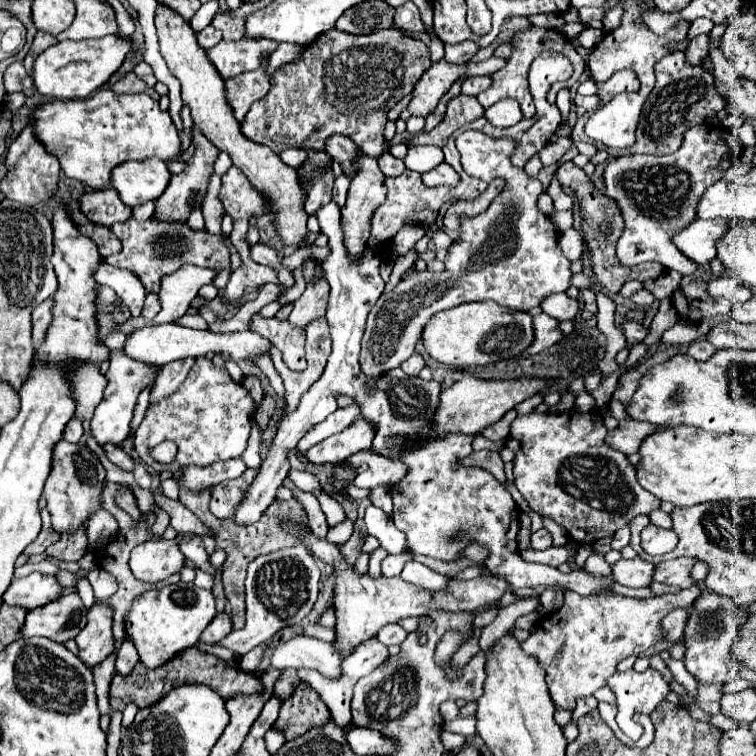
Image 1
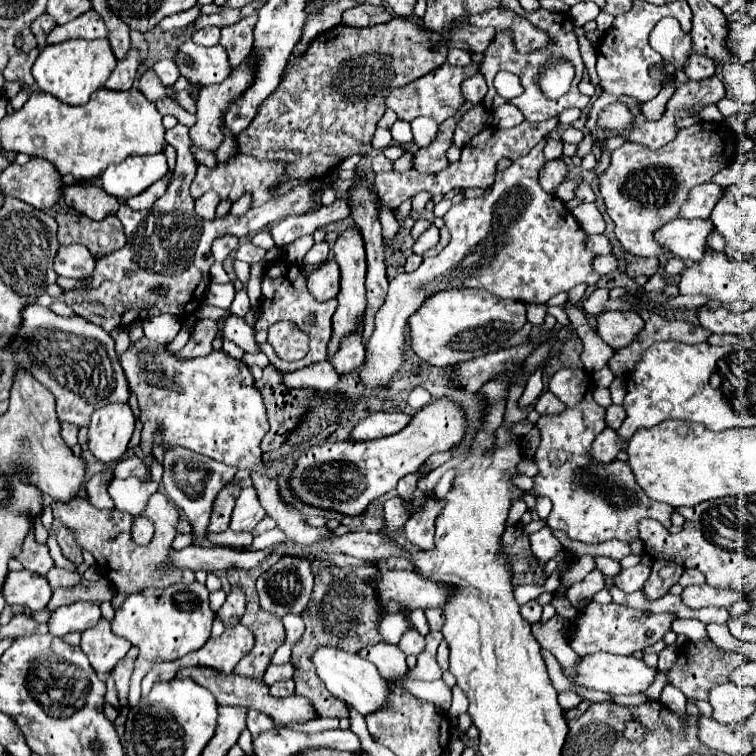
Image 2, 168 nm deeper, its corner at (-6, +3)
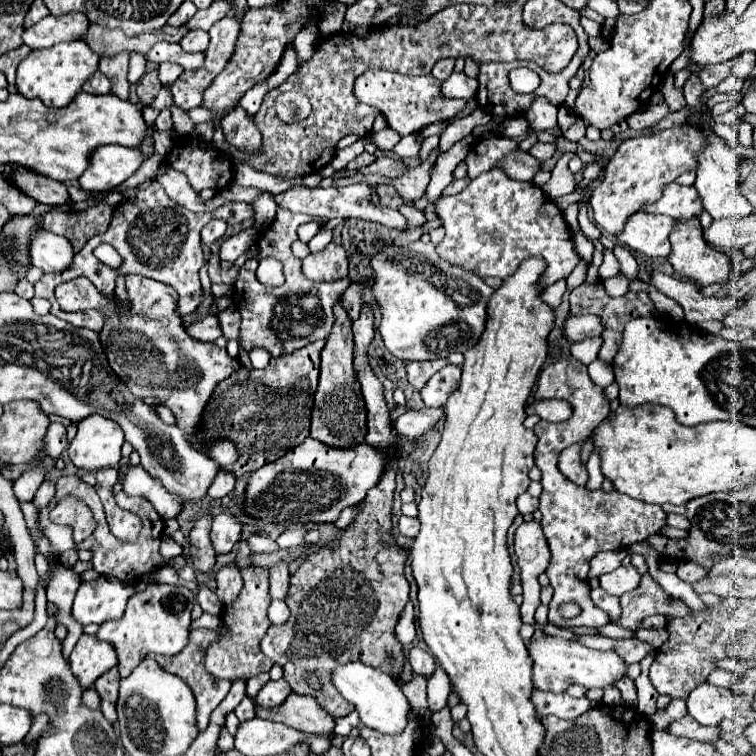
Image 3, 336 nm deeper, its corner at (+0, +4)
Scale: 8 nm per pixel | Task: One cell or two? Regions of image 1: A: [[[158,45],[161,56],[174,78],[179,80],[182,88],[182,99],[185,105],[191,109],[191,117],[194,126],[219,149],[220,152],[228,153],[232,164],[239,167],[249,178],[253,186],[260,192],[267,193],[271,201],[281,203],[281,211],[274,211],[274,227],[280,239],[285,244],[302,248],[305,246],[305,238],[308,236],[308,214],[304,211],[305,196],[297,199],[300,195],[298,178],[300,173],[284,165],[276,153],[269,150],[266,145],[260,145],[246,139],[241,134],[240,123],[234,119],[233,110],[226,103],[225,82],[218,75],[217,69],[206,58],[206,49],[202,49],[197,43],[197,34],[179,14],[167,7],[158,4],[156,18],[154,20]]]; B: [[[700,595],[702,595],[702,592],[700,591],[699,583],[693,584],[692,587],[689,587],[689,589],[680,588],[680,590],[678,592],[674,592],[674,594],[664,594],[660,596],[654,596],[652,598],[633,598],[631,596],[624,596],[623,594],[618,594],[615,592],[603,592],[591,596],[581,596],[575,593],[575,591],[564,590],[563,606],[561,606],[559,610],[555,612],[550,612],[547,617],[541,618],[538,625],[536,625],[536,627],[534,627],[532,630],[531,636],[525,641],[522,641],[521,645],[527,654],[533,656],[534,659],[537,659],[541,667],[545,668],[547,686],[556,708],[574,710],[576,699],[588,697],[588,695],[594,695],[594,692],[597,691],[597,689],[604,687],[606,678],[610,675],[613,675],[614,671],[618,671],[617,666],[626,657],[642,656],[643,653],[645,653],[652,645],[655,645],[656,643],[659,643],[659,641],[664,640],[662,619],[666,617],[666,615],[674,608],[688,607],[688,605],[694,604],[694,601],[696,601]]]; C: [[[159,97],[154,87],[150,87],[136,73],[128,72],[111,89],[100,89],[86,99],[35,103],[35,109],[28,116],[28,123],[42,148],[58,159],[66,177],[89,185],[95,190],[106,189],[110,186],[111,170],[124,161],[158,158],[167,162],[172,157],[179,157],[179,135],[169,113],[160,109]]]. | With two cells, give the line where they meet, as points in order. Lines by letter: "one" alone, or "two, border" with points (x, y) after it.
A: one
B: one
C: two, border (111, 90), (119, 94), (145, 93), (157, 102)

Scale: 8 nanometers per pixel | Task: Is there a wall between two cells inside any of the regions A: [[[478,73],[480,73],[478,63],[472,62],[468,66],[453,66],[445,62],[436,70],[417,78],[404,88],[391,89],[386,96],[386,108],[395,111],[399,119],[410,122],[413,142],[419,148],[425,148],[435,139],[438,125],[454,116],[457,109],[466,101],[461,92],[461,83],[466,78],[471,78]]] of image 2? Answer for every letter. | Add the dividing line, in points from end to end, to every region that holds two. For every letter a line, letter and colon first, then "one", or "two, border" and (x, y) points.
A: two, border (410, 123), (417, 116), (427, 116), (437, 125)

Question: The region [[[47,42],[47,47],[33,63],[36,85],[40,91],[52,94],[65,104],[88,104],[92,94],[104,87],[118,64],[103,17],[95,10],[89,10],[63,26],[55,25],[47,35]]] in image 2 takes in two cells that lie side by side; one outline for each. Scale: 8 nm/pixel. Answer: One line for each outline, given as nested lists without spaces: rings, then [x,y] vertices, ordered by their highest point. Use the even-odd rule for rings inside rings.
[[[89,10],[63,26],[55,25],[52,32],[47,35],[47,42],[48,44],[59,44],[66,40],[99,38],[108,38],[107,26],[98,12]]]
[[[108,38],[74,39],[48,44],[33,63],[32,74],[40,91],[52,94],[65,104],[80,106],[88,104],[92,94],[104,87],[116,64],[118,59]]]

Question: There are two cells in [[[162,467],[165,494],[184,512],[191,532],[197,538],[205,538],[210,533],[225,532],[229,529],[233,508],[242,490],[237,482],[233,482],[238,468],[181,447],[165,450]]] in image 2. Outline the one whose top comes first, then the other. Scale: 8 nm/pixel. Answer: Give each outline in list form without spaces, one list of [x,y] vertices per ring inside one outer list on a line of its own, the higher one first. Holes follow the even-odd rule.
[[[181,447],[165,450],[162,467],[164,468],[162,482],[165,487],[165,494],[178,509],[184,512],[186,521],[189,521],[191,532],[197,538],[205,538],[206,535],[209,535],[207,527],[215,498],[225,485],[234,480],[238,468],[216,462],[212,458]]]
[[[231,481],[219,491],[212,505],[207,533],[225,532],[229,529],[233,508],[241,490],[241,486],[237,482]]]

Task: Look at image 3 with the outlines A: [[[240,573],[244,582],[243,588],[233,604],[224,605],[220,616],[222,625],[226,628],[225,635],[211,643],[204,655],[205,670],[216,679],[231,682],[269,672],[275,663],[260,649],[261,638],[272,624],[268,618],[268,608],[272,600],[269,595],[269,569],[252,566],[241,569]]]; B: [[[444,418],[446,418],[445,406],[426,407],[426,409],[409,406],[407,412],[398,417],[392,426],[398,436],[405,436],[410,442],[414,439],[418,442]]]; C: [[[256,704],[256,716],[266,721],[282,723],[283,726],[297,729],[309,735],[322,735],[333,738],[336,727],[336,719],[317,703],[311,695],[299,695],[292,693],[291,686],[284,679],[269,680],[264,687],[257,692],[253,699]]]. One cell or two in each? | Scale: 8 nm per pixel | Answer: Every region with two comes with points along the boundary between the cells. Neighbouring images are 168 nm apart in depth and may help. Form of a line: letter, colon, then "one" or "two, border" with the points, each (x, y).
A: one
B: one
C: two, border (291, 693), (278, 706), (256, 706)

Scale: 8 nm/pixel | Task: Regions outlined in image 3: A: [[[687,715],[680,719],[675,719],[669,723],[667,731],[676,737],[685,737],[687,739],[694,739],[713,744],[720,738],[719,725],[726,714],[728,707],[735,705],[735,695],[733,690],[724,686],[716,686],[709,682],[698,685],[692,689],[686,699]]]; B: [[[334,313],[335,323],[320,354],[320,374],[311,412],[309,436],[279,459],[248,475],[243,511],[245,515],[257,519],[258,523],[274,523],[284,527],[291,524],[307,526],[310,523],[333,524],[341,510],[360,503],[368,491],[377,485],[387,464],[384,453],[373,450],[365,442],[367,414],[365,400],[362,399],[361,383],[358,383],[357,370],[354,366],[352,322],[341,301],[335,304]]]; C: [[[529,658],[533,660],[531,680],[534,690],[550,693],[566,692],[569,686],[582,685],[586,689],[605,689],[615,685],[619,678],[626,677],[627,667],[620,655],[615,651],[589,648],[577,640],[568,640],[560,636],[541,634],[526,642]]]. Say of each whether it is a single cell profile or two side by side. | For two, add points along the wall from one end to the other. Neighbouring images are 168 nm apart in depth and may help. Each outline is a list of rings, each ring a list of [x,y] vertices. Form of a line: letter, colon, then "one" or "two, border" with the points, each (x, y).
A: two, border (687, 714), (700, 724), (718, 726)
B: two, border (309, 436), (329, 446), (344, 449), (364, 442)
C: one

